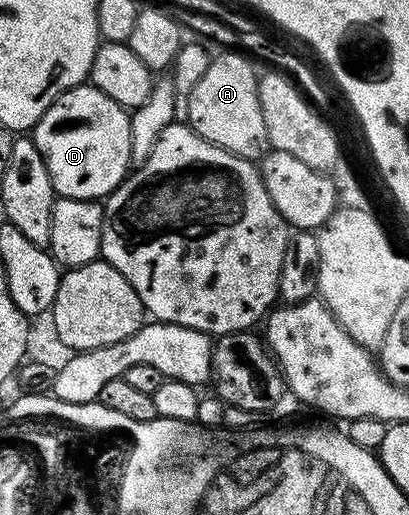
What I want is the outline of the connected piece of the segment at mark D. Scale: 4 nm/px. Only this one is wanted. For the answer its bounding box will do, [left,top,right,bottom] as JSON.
[32,85,131,200]

